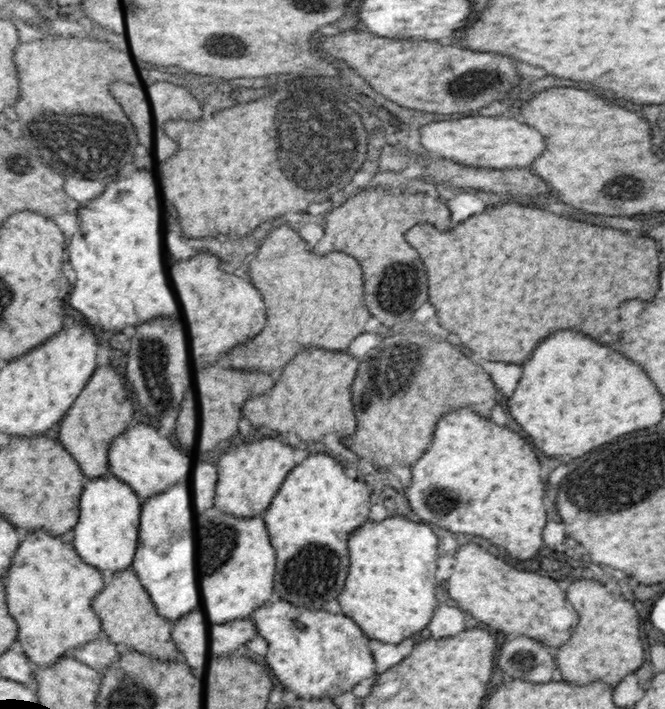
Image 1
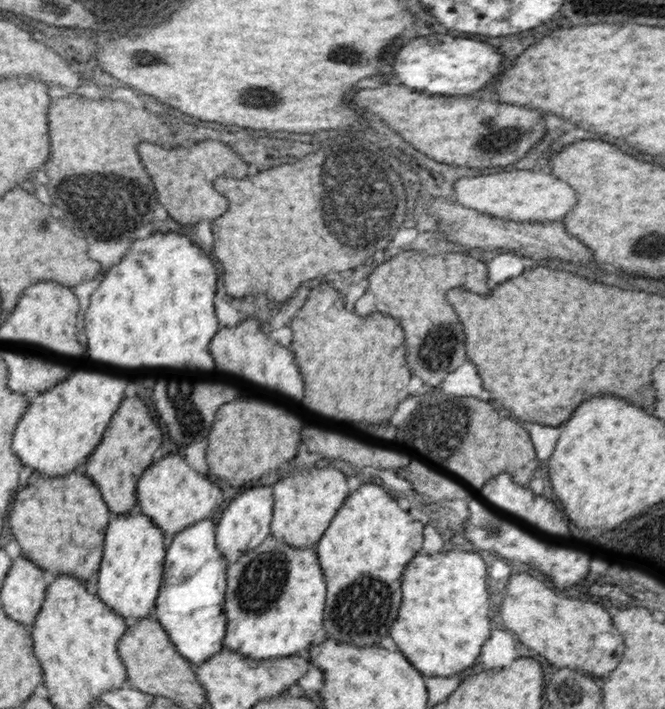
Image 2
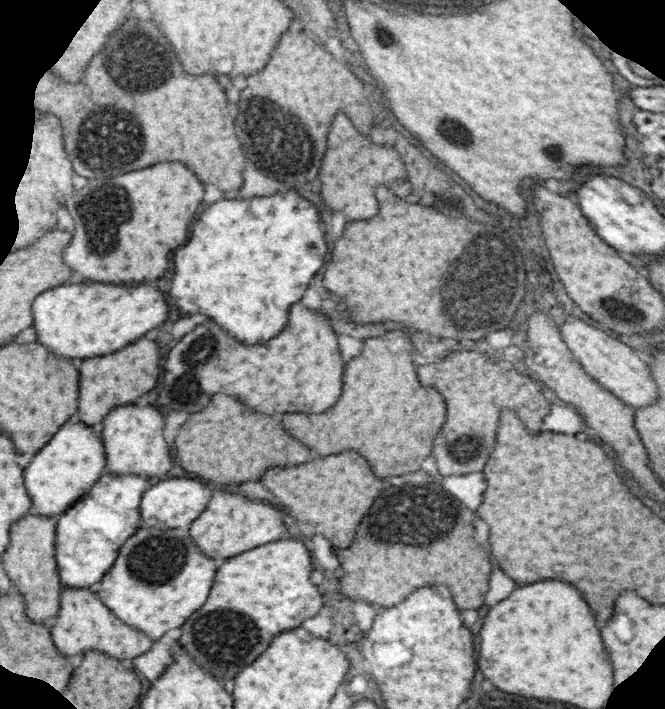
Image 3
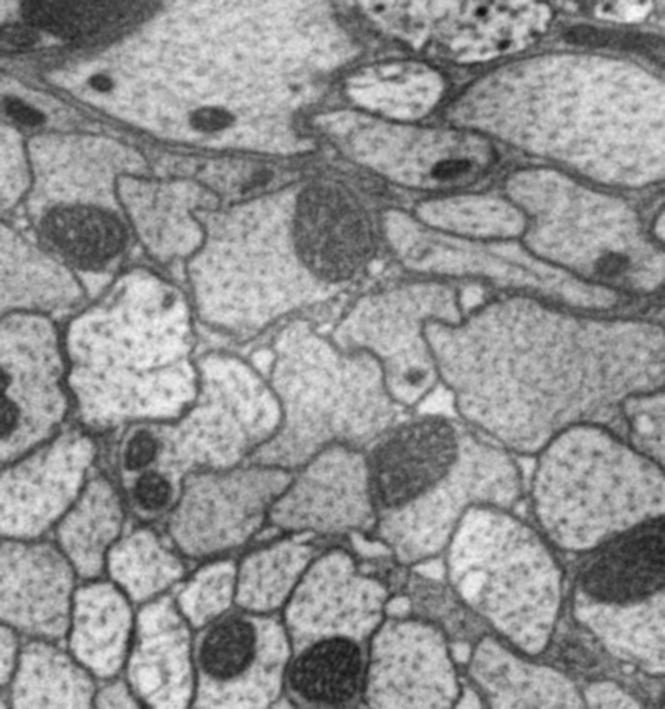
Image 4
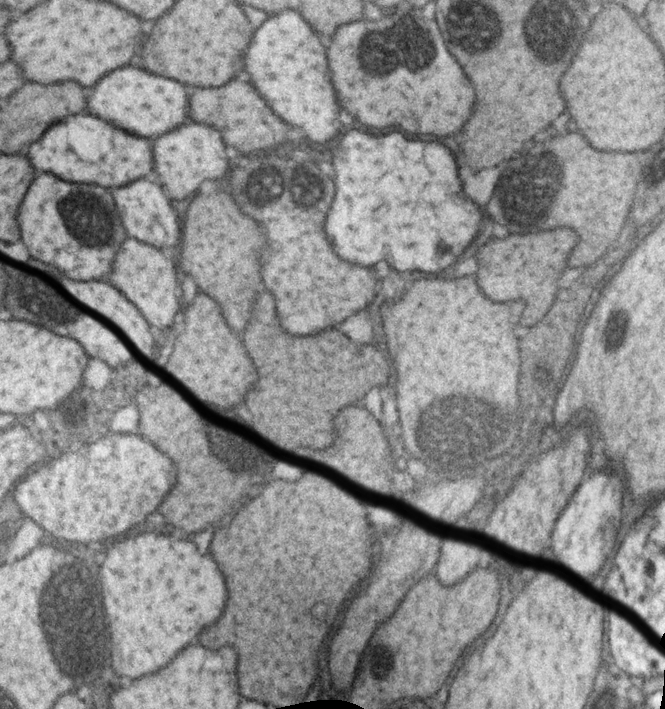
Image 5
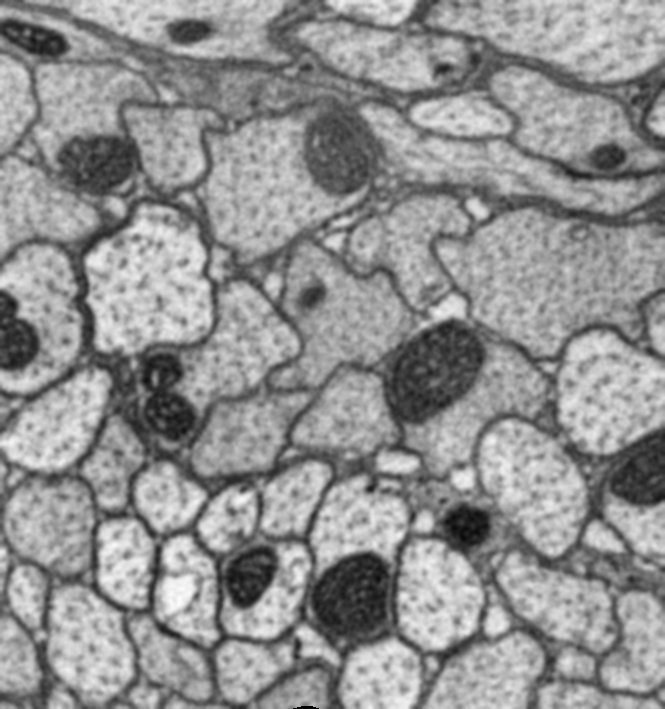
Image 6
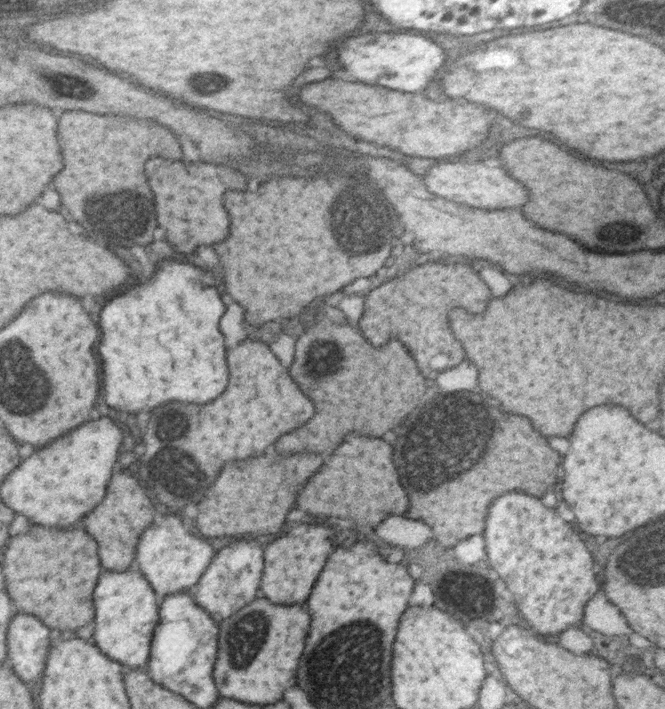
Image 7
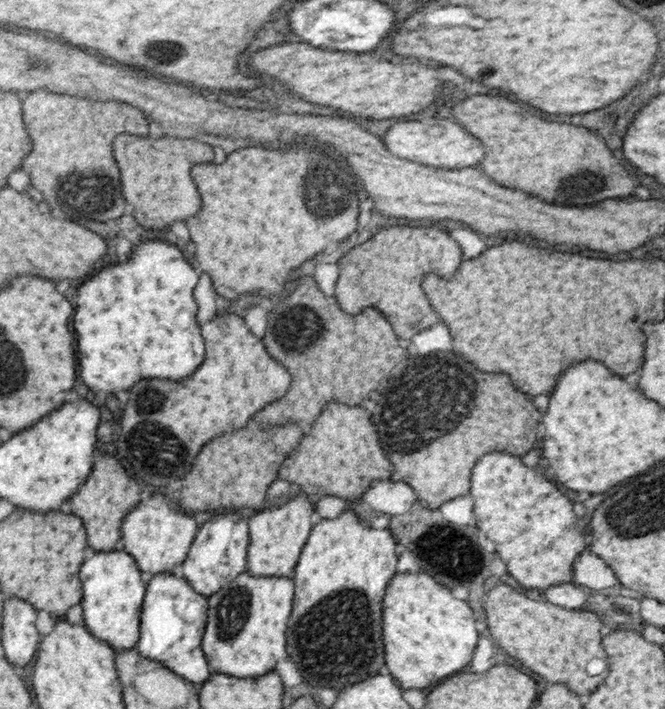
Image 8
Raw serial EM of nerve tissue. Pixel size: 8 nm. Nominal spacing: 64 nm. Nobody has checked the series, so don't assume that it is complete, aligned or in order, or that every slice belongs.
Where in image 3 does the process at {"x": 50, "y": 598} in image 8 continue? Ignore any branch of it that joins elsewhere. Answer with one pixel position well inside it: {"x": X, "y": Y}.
{"x": 32, "y": 405}

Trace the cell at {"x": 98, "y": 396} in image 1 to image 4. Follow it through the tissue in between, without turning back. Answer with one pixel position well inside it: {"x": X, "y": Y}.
{"x": 97, "y": 523}

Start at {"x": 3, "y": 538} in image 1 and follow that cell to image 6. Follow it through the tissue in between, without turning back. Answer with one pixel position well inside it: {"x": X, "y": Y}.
{"x": 29, "y": 594}

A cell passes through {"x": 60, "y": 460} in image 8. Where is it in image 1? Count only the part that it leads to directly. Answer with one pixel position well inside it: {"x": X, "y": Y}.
{"x": 30, "y": 398}

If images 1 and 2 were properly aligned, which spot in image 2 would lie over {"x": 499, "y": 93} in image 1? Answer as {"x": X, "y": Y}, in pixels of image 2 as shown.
{"x": 541, "y": 146}

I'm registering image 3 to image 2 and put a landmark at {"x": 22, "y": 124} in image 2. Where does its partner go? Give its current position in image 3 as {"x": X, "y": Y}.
{"x": 255, "y": 24}

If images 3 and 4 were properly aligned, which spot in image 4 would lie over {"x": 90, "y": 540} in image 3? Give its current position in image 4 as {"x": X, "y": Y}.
{"x": 163, "y": 664}

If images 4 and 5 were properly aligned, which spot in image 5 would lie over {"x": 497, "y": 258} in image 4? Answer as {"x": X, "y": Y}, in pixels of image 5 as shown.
{"x": 418, "y": 553}

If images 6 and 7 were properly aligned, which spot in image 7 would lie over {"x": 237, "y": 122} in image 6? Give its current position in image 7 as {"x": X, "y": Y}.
{"x": 260, "y": 178}

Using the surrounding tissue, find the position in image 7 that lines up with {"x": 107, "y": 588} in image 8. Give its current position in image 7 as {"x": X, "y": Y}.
{"x": 120, "y": 615}

